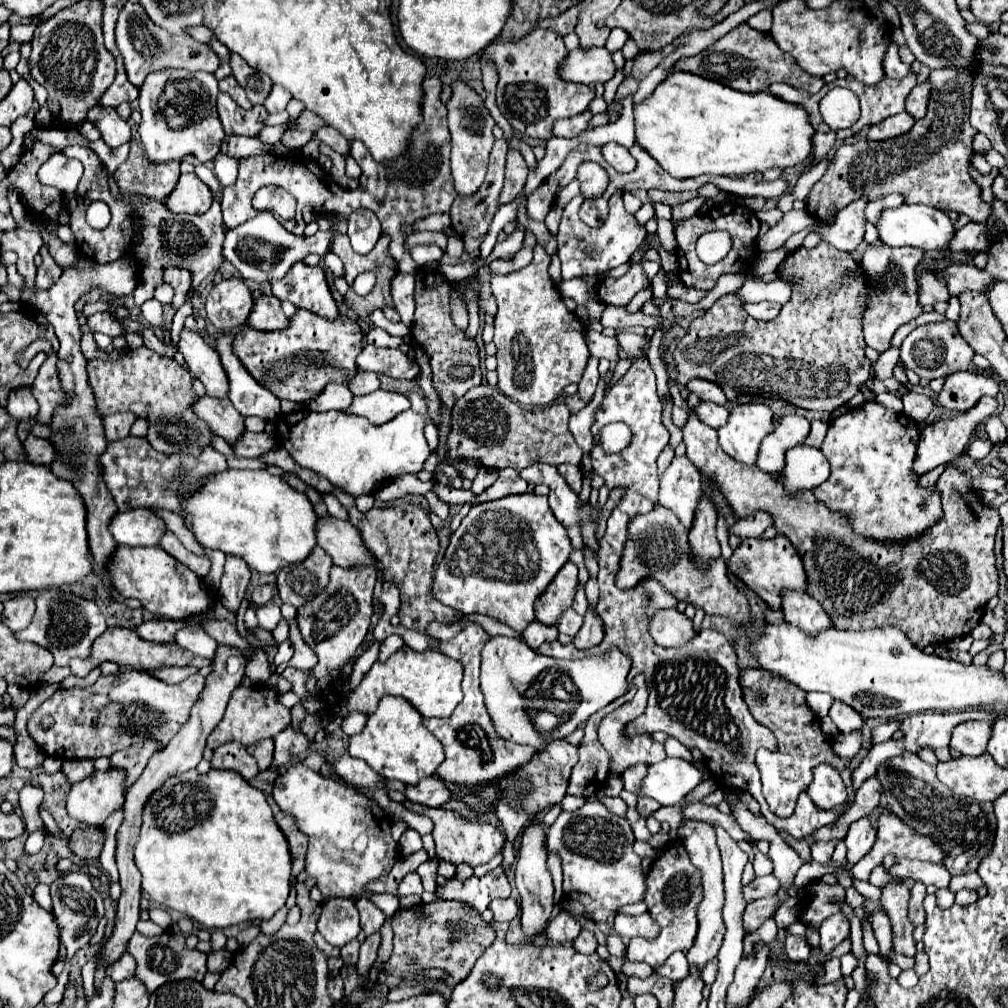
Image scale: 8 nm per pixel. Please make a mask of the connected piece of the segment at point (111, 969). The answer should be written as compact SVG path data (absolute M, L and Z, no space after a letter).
M123 954L115 964L107 966L107 976L113 982L121 982L125 978L131 978L135 974L135 960L131 960L131 954Z

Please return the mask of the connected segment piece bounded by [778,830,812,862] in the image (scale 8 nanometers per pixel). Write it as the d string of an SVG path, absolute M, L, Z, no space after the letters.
M778 830L779 834L781 834L781 837L789 846L791 846L795 851L798 853L799 858L803 860L803 862L811 862L811 851L810 851L810 845L809 843L805 842L804 840L795 839L786 832L783 832L782 830Z

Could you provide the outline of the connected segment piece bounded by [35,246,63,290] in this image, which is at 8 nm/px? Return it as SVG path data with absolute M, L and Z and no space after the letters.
M41 248L41 256L43 256L43 264L37 268L37 276L35 276L35 288L37 290L47 290L51 288L57 278L61 276L63 268L59 268L59 264L55 264L55 260L49 256L47 248Z

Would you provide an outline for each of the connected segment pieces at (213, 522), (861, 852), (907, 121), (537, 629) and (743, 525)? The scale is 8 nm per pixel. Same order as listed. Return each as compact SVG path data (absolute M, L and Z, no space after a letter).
M225 470L217 474L213 480L207 480L199 492L191 494L187 500L181 502L183 510L193 516L193 534L195 538L209 546L219 548L225 554L235 554L243 558L251 570L273 574L285 566L303 562L317 544L315 528L317 528L317 512L307 498L305 492L297 492L291 488L283 478L269 474L267 470Z
M869 816L853 822L849 826L849 832L845 836L845 842L847 842L847 860L849 864L855 864L859 862L873 846L875 842L875 826L871 822Z
M899 112L895 116L889 116L887 120L871 126L867 132L867 140L887 140L887 138L901 136L901 134L909 132L913 128L913 124L915 124L915 118L909 112Z
M531 622L529 624L529 628L523 632L523 640L533 648L533 650L537 650L541 644L545 644L545 642L553 642L553 640L557 640L557 628L555 626L545 626L545 624L541 624L541 622Z
M753 512L751 516L737 520L731 532L737 534L739 538L759 538L769 526L771 526L771 516L767 516L767 512Z

